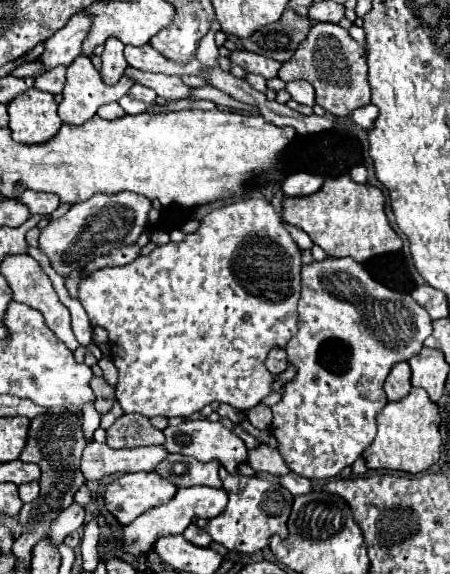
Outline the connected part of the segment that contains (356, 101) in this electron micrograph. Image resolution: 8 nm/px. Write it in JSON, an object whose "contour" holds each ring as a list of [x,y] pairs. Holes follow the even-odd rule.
{"contour":[[[312,23],[310,33],[298,45],[298,51],[282,63],[278,77],[286,83],[306,79],[316,91],[318,105],[336,117],[346,117],[354,109],[370,103],[370,85],[366,79],[366,51],[356,43],[346,29],[334,23]],[[318,49],[318,61],[316,61]]]}

